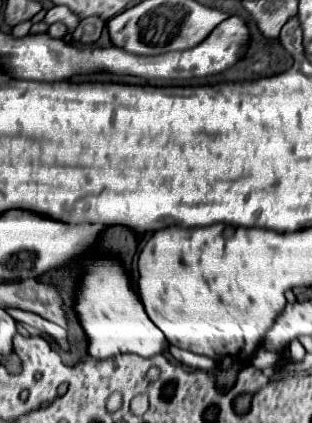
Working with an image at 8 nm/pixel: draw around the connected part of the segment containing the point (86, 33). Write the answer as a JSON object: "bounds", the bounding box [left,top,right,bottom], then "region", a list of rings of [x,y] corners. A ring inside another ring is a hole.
{"bounds":[72,16,106,45],"region":[[[100,16],[84,18],[84,20],[80,22],[80,26],[76,28],[76,32],[72,34],[72,38],[78,40],[78,42],[84,42],[86,45],[93,44],[100,38],[104,26],[106,26],[106,20],[102,20]]]}

